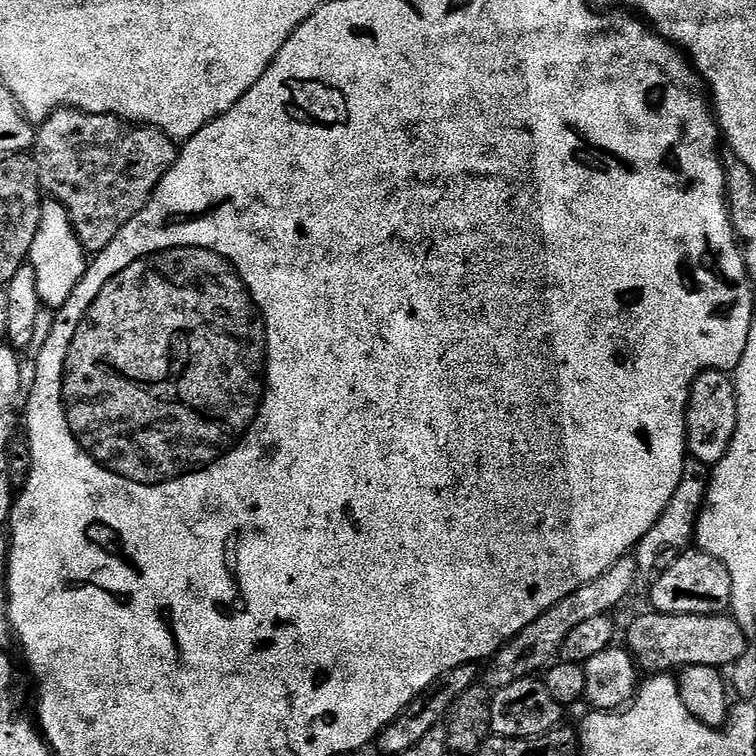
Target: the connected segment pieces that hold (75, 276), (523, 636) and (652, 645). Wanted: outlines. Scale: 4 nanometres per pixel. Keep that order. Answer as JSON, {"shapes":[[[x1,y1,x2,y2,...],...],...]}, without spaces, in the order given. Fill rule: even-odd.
{"shapes":[[[48,198,40,205,38,234,34,234,34,246,28,255,38,278,38,298,45,309,58,310,74,294,78,282,82,282,90,263,82,242,76,237,68,211,57,200]],[[632,558,614,562,614,566,610,566,610,570,606,570,606,574,598,574,598,578,594,578,594,582,586,582,578,590,566,594,566,598,562,598,562,602,550,606,550,610,546,610,541,616,534,618,534,622,530,622,522,631,514,634,514,638,507,640,487,661,486,667,488,669,485,672,483,669,482,672,483,683,489,689,495,690,502,686,510,686,510,682,515,680,521,680,527,676,535,677,537,674,543,673,544,669,557,659,560,647,570,634,570,630,575,630,580,623,586,622,589,618,598,618,615,613,615,608,627,598,635,582,636,564,632,561]],[[645,611,645,616,640,616,628,628,628,641,626,647,641,669,648,674,672,674,690,666,710,666,711,668,727,669,737,660,745,659,749,651,749,637,744,635,744,629,738,626,731,615,703,616,702,614,666,614,665,612]]]}

